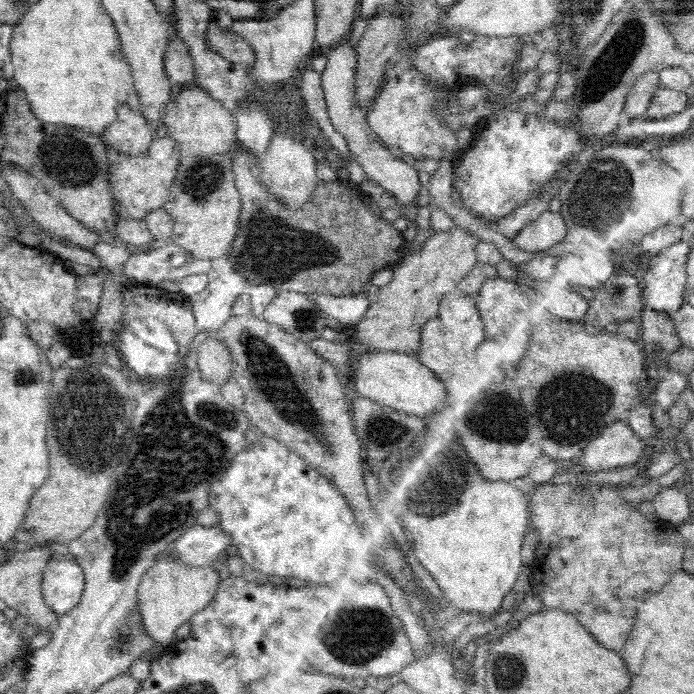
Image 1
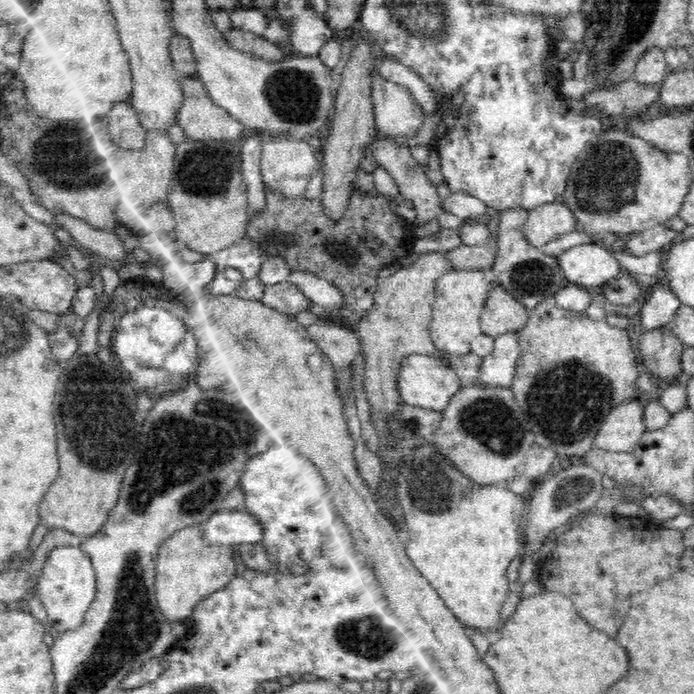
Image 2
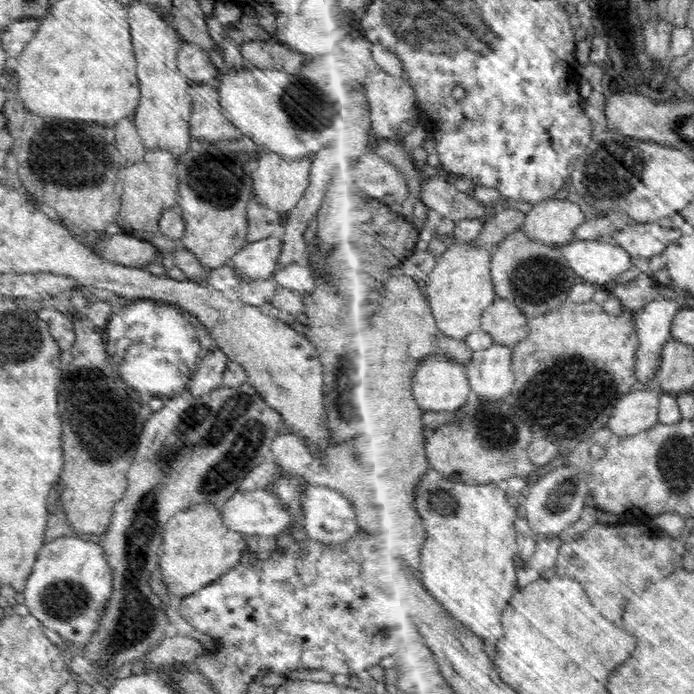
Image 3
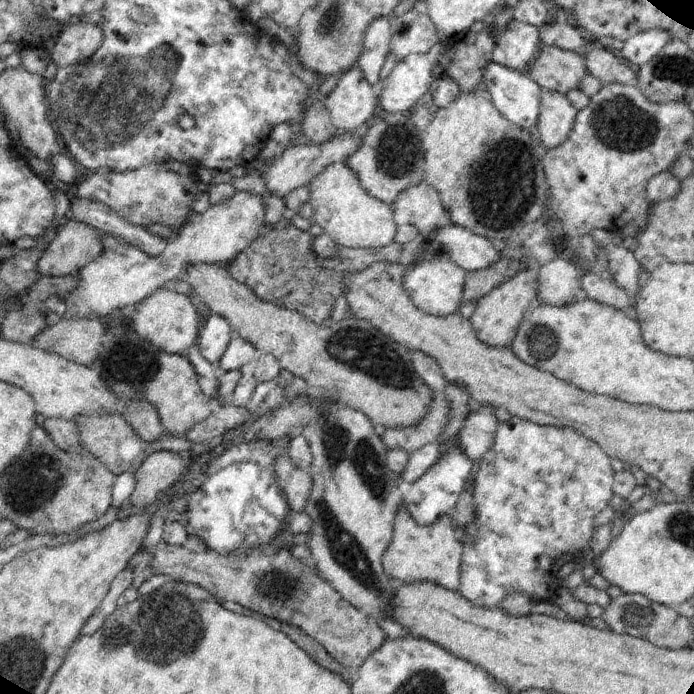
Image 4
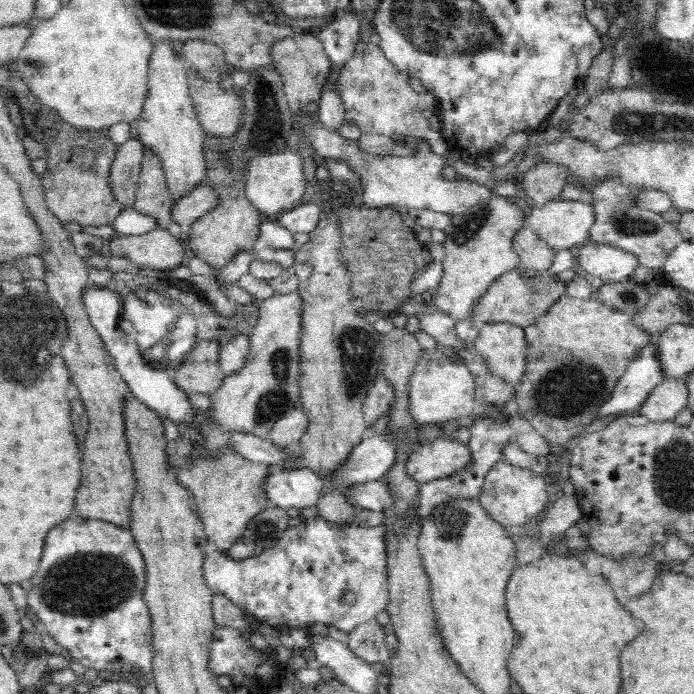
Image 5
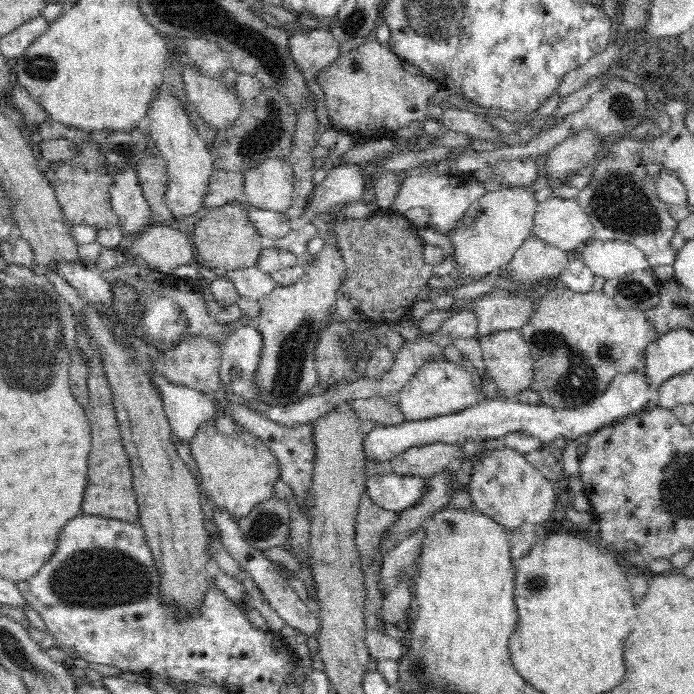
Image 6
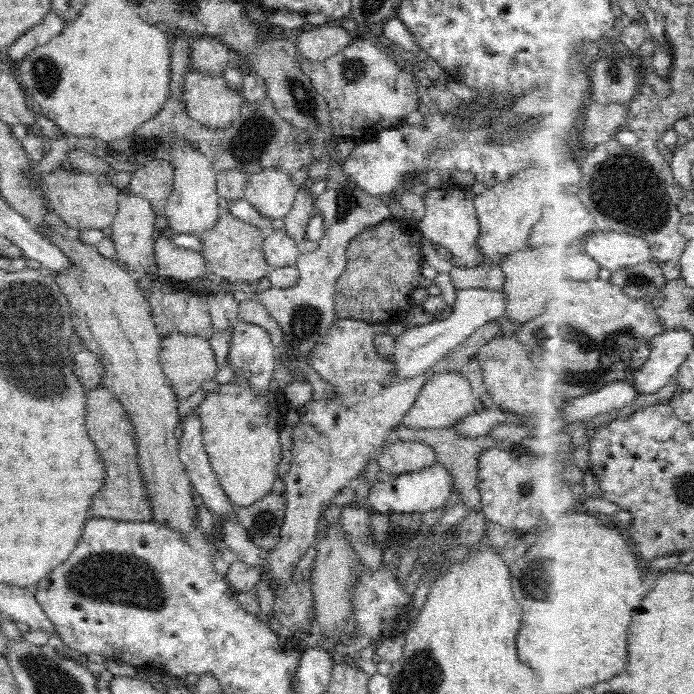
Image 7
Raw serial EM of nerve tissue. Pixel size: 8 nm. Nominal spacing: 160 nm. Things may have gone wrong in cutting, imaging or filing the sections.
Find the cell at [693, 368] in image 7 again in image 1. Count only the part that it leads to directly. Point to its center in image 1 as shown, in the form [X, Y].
[619, 447]

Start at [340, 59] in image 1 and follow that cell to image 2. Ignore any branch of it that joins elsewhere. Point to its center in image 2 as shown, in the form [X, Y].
[394, 159]

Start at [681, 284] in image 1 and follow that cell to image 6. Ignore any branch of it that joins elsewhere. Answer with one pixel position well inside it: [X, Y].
[630, 393]

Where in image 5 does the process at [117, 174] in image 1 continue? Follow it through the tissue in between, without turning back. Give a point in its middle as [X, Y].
[152, 199]

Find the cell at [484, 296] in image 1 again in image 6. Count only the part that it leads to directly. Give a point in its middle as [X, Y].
[508, 359]

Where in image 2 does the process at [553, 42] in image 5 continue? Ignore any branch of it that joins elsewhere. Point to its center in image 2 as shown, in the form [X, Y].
[513, 146]

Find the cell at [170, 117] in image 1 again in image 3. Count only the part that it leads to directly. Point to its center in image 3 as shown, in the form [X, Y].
[208, 124]

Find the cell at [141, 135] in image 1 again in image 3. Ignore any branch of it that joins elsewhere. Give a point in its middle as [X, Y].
[128, 140]

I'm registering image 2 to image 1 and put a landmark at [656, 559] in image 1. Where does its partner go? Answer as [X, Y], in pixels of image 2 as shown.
[650, 558]

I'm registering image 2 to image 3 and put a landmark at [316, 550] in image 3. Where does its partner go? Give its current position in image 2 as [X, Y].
[318, 548]

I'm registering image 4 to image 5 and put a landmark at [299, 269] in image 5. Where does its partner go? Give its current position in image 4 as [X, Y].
[255, 348]

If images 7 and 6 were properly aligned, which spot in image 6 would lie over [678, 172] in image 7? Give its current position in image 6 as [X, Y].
[678, 176]

